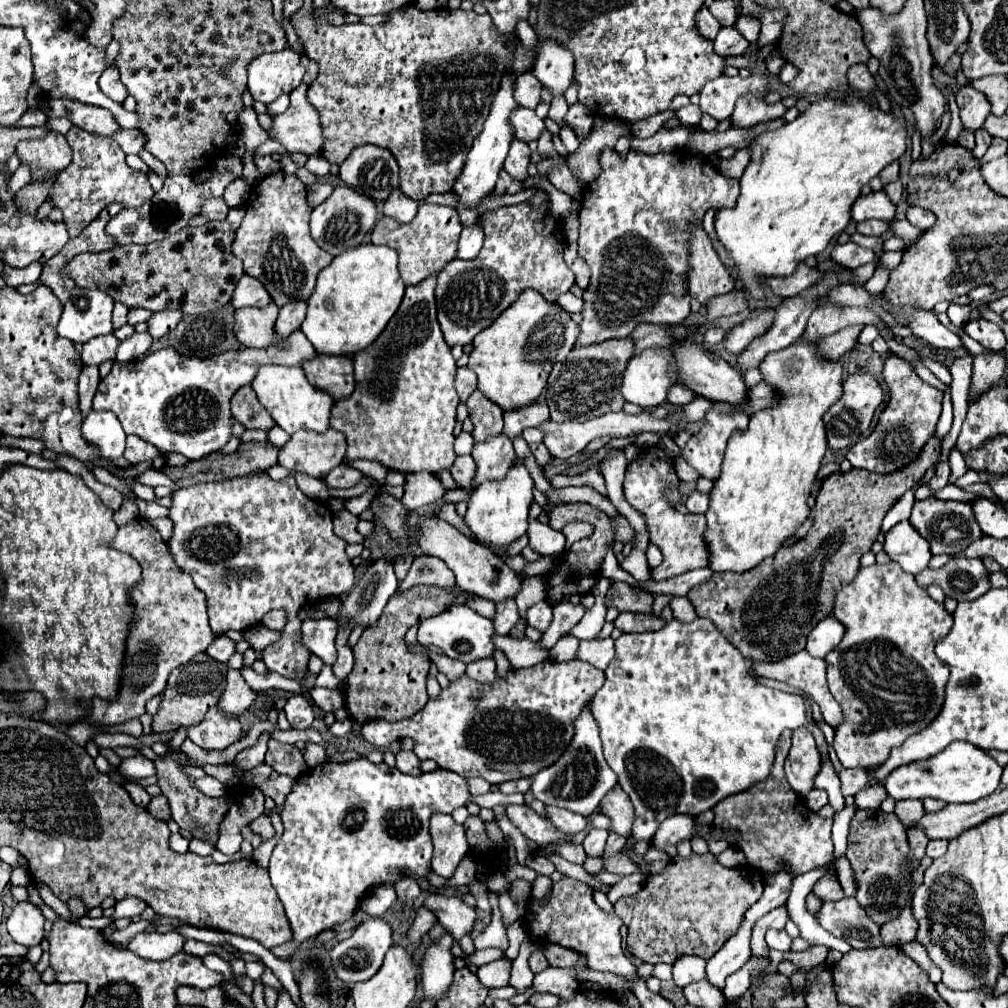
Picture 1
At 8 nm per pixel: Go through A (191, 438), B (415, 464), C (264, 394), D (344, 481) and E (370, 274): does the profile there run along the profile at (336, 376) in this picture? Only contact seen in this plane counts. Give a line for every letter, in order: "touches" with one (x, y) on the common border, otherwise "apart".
A: touches (309, 359)
B: touches (354, 379)
C: touches (315, 385)
D: apart
E: touches (335, 354)

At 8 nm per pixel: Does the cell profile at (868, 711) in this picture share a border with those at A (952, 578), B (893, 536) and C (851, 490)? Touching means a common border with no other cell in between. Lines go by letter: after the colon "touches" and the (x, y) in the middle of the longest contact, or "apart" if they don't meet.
A: touches (917, 582)
B: touches (902, 568)
C: touches (842, 588)

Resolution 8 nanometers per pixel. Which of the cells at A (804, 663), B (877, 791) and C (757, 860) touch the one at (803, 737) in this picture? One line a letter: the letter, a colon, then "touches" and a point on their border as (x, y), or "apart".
A: apart
B: apart
C: touches (784, 770)

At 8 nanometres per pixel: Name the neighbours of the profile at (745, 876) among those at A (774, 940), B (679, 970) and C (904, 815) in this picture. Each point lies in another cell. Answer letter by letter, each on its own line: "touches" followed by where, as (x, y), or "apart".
A: apart
B: touches (689, 955)
C: apart

